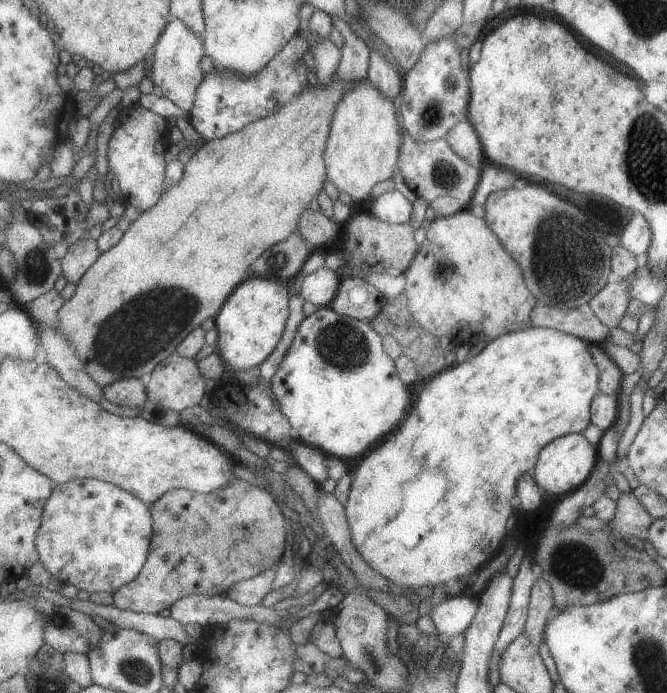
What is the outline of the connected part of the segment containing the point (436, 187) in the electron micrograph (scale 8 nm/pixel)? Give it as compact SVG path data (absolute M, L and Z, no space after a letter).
M407 132L403 135L398 170L409 189L427 202L450 196L471 206L477 187L480 186L482 170L465 160L447 138L425 142L415 140L414 136Z

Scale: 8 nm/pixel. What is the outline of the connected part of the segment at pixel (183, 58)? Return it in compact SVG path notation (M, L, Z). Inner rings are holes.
M177 17L170 21L164 30L160 43L153 51L154 59L150 69L151 78L163 90L163 96L169 98L187 112L193 110L198 88L204 82L205 76L203 76L201 60L203 60L205 54L204 38L193 32L193 29L185 24L184 20Z

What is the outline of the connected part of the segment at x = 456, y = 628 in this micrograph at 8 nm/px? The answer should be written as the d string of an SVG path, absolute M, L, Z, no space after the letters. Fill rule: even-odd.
M447 596L444 601L432 607L430 617L437 626L439 634L458 635L466 631L475 618L480 605L479 597L473 600L469 596Z

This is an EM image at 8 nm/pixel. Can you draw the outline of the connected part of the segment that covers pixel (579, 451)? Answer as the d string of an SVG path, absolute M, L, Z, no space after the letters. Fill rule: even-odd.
M569 433L553 439L543 448L531 475L545 492L561 496L561 494L569 494L571 490L580 487L592 473L597 462L597 449L594 449L583 437L583 433Z

